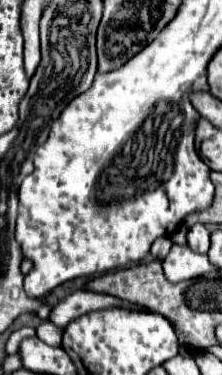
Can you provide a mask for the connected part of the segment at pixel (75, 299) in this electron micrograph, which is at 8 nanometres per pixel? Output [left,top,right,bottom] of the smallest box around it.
[48,289,144,329]

